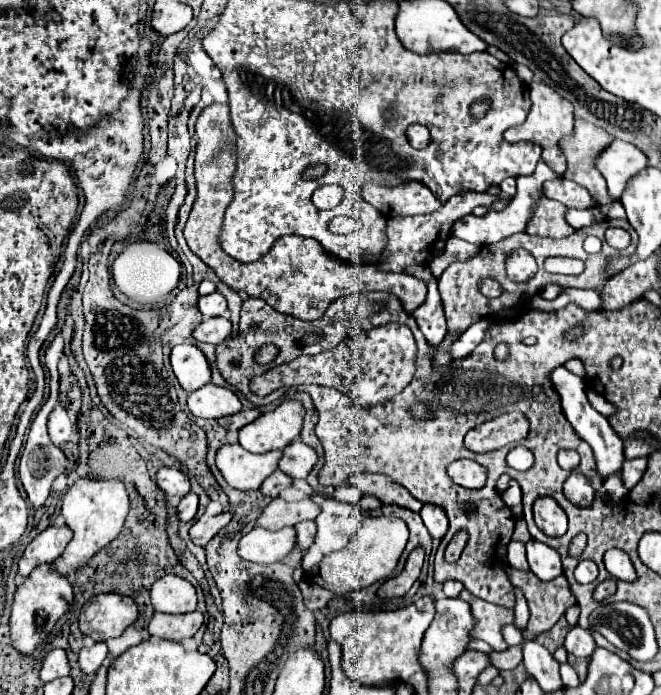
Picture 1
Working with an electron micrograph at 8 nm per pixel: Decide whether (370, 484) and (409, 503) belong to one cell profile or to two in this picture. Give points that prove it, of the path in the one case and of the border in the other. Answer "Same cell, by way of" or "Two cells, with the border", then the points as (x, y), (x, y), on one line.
Same cell, by way of (389, 491)

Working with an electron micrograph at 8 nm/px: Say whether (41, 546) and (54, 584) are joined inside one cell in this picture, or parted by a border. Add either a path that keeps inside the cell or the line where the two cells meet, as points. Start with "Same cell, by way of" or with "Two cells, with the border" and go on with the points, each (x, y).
Two cells, with the border (20, 579), (26, 578), (28, 575), (30, 575), (30, 573), (38, 565), (41, 565), (42, 563), (52, 563)

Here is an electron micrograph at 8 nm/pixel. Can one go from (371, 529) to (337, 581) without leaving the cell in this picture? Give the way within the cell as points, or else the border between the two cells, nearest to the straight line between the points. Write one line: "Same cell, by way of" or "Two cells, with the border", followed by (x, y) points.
Same cell, by way of (334, 577)

